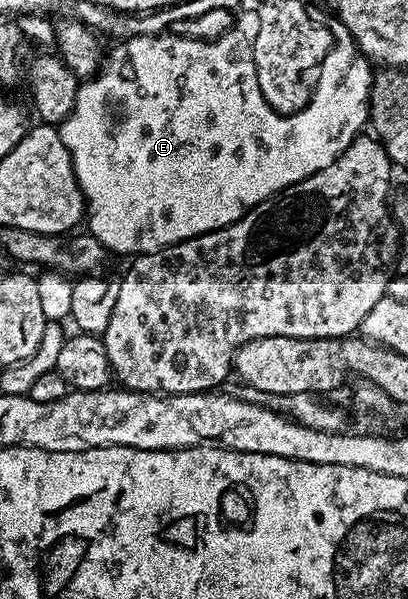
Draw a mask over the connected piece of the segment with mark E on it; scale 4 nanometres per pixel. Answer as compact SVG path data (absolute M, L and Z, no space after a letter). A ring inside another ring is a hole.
M333 20L330 28L334 51L332 56L328 57L320 81L320 93L316 93L316 101L312 101L312 106L285 120L268 115L268 109L264 108L264 101L260 101L260 93L256 93L256 81L252 81L252 61L249 61L248 49L244 49L244 41L239 41L236 37L226 35L224 41L220 41L220 45L215 45L210 39L195 41L192 37L176 37L178 35L160 33L156 37L126 37L119 43L113 44L116 46L113 47L112 54L109 57L107 54L103 58L95 76L85 80L77 88L70 115L58 126L60 139L66 147L69 159L72 160L76 183L80 187L81 195L84 196L86 225L88 221L87 232L102 242L105 250L111 252L113 249L116 253L128 253L127 255L153 253L155 249L162 249L166 245L177 245L179 241L234 223L260 201L265 201L267 197L272 197L278 191L322 171L322 167L336 161L341 151L363 130L360 128L369 124L374 69L371 69L373 66L369 58L360 52L355 39L343 23Z

